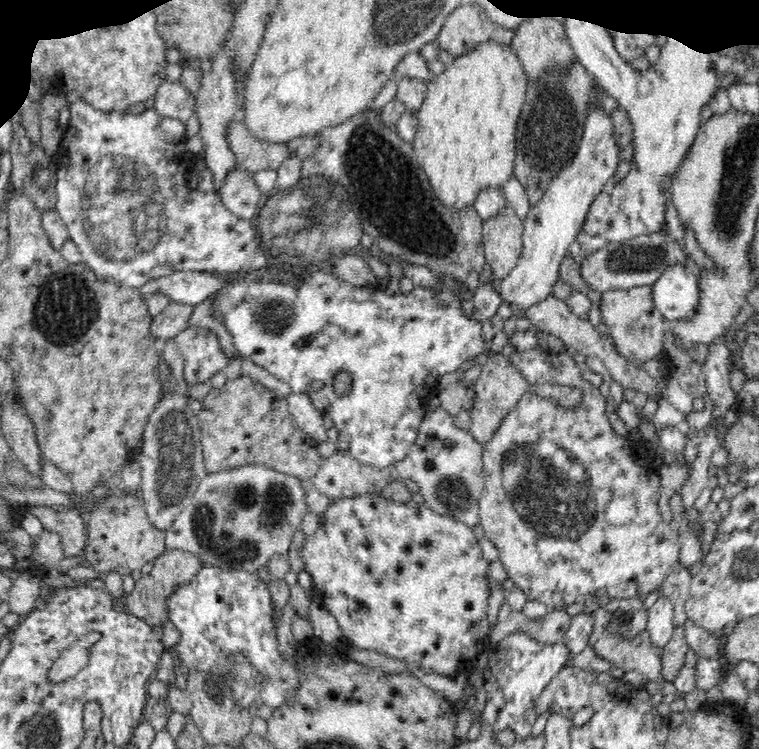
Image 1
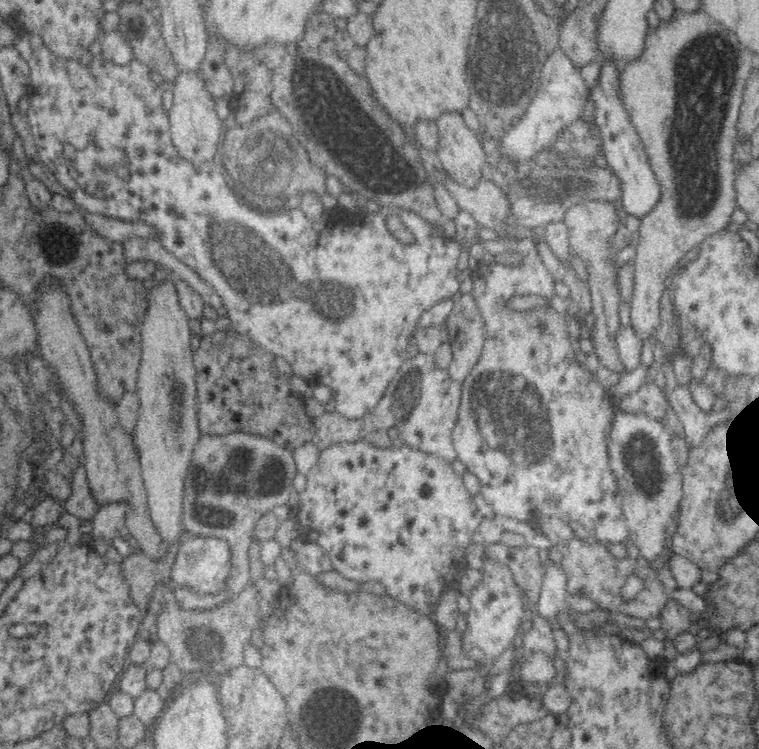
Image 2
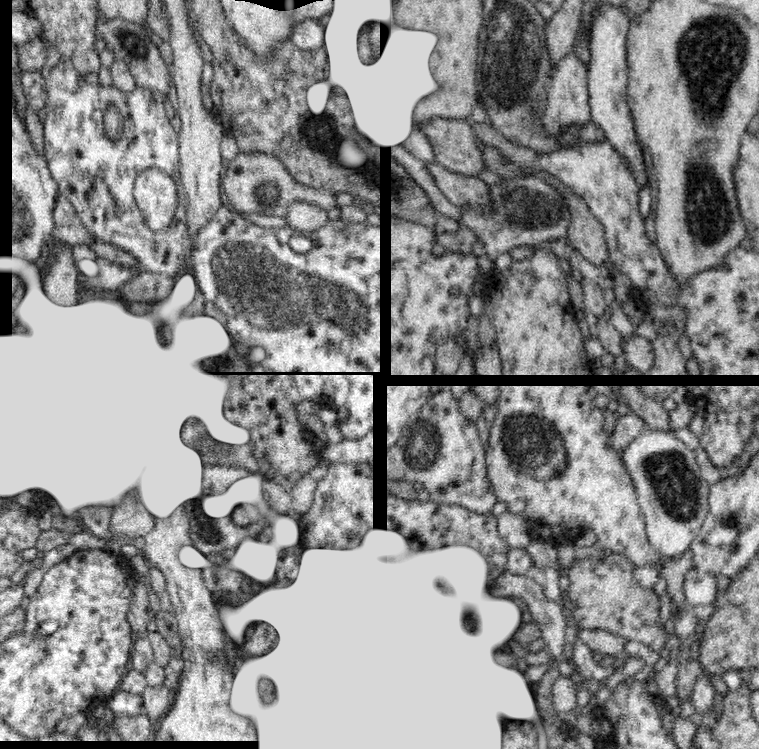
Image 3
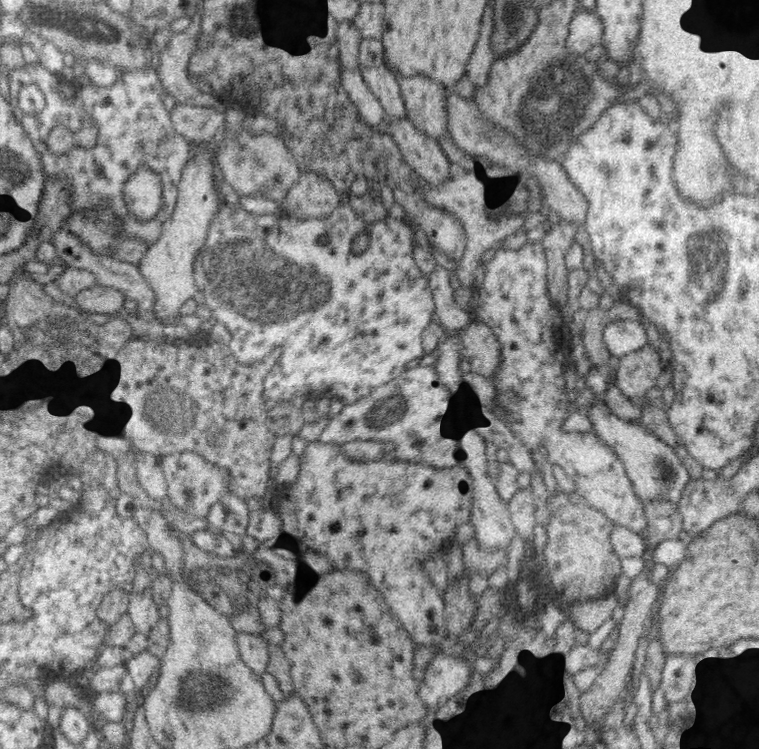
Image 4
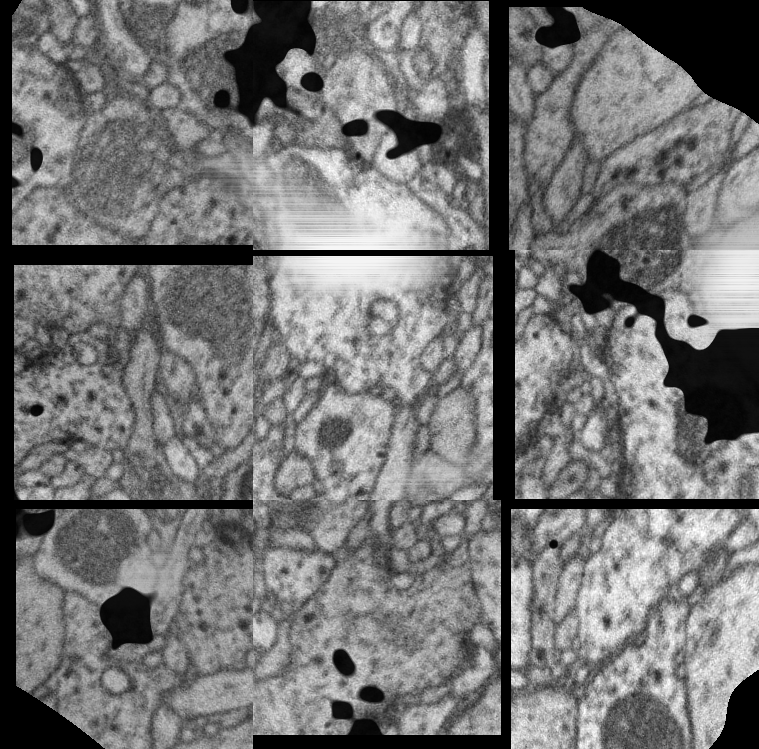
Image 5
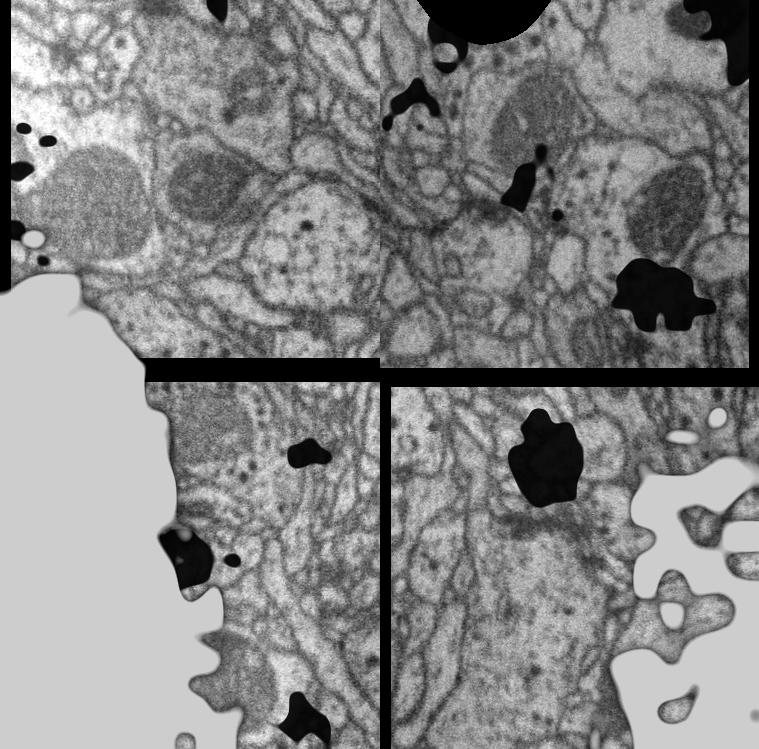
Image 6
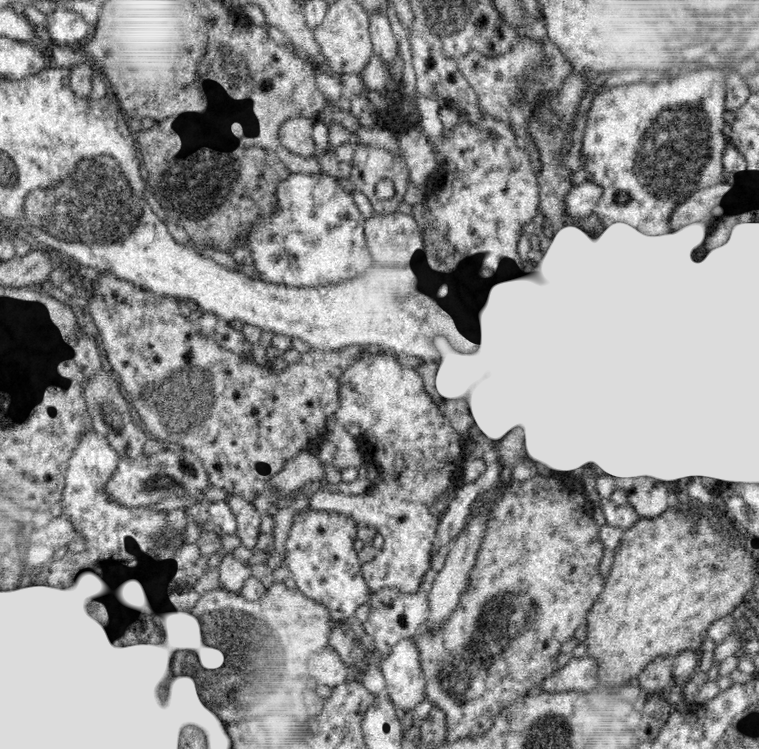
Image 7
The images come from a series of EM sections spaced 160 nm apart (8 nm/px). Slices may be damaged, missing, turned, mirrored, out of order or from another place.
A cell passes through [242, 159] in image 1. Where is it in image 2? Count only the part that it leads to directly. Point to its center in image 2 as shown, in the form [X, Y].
[142, 30]

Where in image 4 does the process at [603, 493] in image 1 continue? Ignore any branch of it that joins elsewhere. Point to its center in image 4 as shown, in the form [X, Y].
[512, 300]

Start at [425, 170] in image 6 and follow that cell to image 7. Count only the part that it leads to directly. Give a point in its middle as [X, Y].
[421, 160]

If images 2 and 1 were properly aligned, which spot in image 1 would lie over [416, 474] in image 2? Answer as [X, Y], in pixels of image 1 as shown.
[438, 543]

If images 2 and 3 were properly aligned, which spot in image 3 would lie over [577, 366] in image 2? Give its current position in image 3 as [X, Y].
[604, 399]

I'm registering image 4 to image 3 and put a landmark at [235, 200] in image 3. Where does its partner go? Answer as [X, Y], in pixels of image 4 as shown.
[240, 190]

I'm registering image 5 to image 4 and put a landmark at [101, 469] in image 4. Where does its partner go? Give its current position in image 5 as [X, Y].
[105, 333]

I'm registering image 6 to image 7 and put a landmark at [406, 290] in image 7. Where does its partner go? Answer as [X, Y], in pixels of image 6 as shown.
[397, 314]

